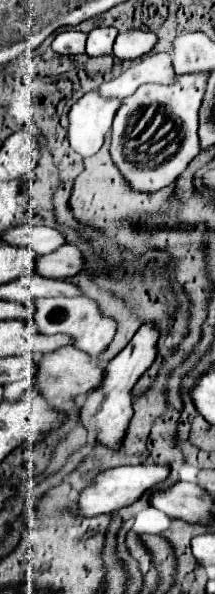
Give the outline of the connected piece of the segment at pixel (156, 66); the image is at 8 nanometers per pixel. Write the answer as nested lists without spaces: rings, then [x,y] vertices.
[[[157,53],[157,55],[145,55],[143,61],[137,61],[133,67],[123,71],[117,79],[103,83],[99,87],[99,93],[105,93],[109,97],[125,99],[131,95],[139,85],[145,83],[157,83],[157,85],[171,85],[175,81],[173,71],[173,59],[169,53]]]

